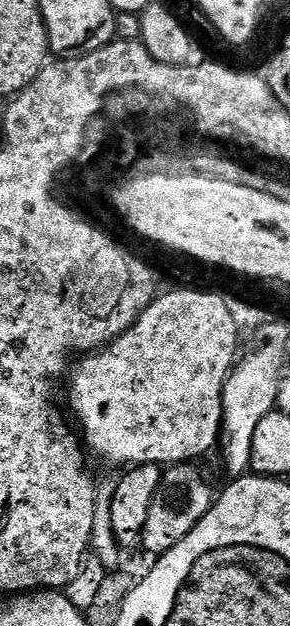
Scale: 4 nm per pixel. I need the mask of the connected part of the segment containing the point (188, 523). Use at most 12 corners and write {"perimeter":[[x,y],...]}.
{"perimeter":[[173,464],[141,534],[153,556],[175,548],[213,506],[193,464]]}

